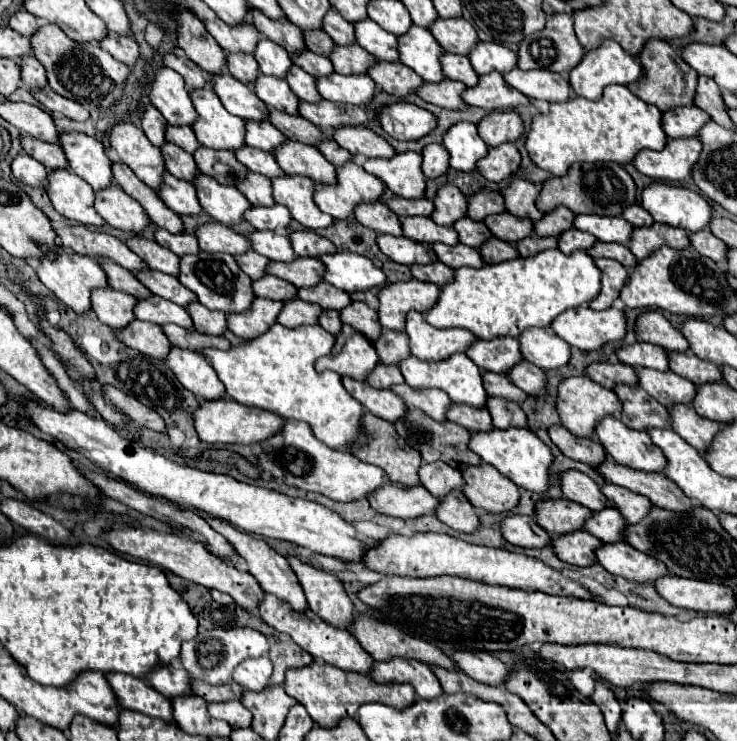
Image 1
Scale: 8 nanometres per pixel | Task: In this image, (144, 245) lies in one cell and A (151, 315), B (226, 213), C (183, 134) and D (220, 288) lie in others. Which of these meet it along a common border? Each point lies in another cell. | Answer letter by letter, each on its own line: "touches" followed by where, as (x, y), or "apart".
A: apart
B: apart
C: apart
D: touches (180, 267)

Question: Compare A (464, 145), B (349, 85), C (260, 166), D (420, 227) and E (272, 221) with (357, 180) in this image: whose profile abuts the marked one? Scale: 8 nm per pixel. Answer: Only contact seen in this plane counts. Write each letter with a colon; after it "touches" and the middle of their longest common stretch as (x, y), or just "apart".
A: apart
B: apart
C: apart
D: apart
E: apart

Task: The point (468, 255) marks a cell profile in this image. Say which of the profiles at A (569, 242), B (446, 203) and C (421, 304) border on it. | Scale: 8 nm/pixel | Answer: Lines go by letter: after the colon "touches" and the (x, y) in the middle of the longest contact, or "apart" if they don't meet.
A: apart
B: apart
C: apart

